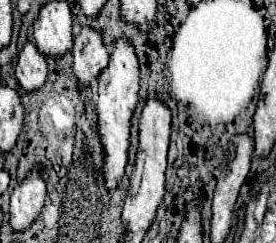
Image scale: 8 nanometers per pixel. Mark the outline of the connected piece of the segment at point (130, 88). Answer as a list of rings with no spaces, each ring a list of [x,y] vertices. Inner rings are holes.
[[[118,39],[110,53],[110,63],[98,79],[100,89],[98,89],[98,101],[96,101],[98,135],[100,135],[102,149],[104,149],[102,173],[104,173],[104,187],[108,191],[112,191],[120,185],[120,181],[124,177],[124,169],[128,165],[130,125],[132,125],[130,119],[132,119],[132,113],[138,103],[138,77],[140,77],[140,69],[138,69],[138,59],[134,55],[134,47],[128,41]]]

